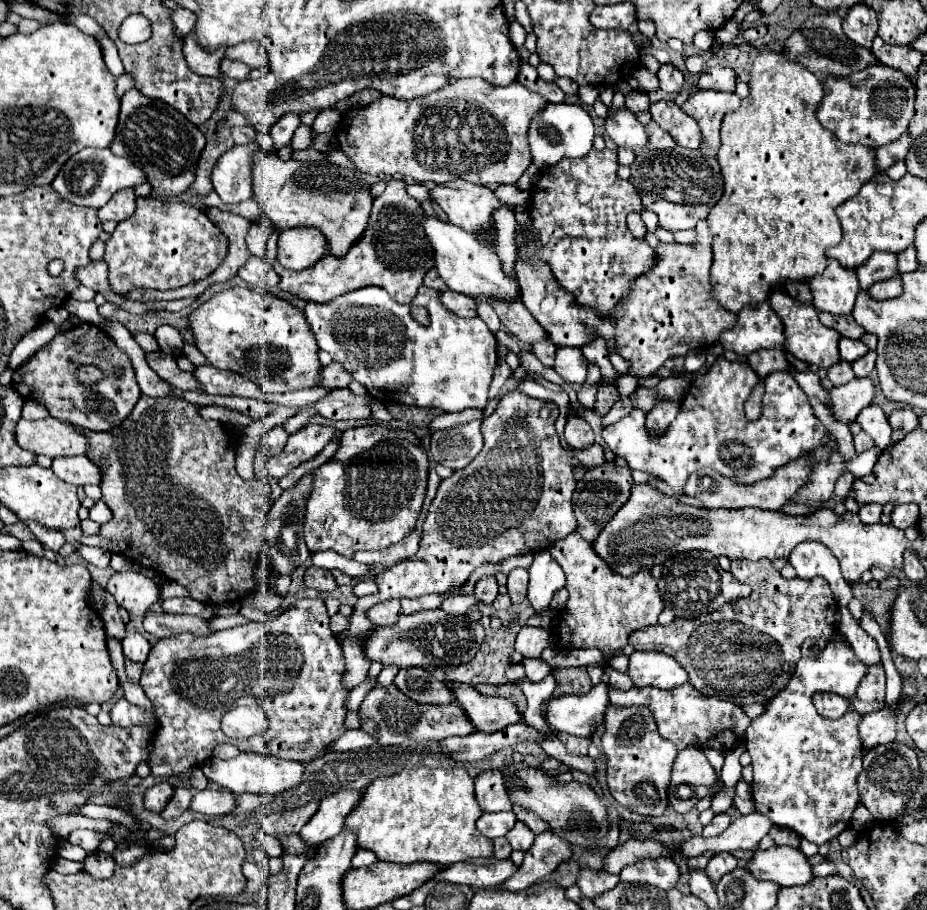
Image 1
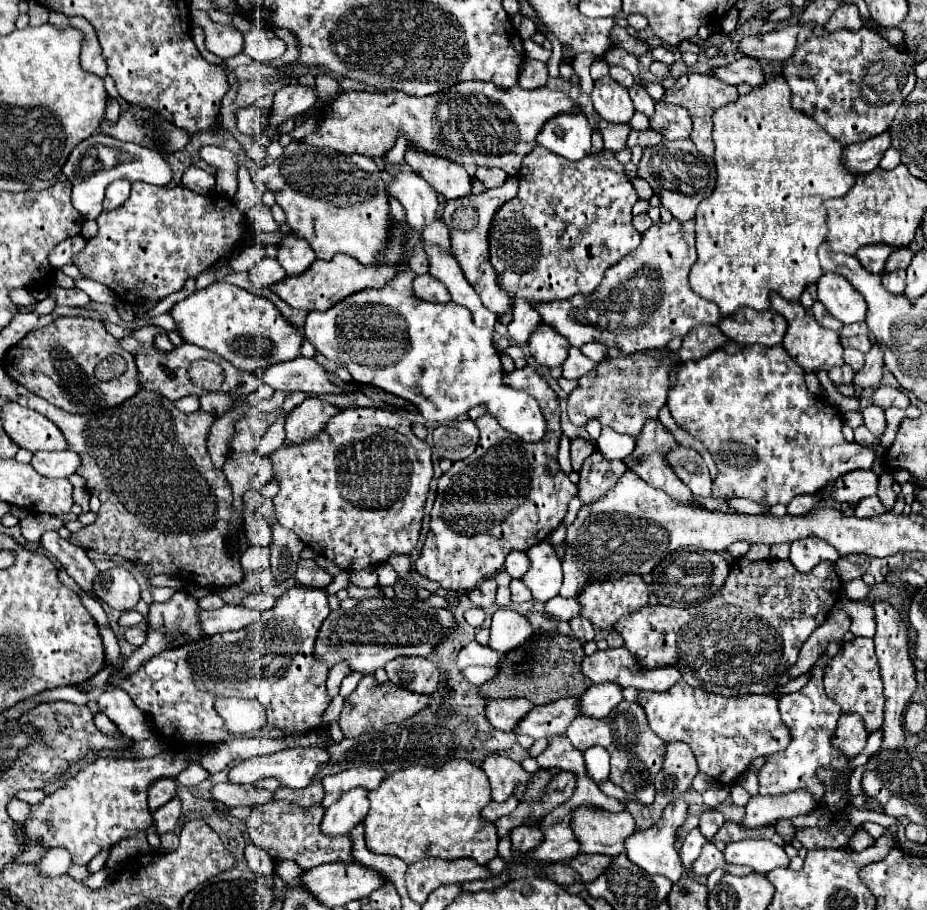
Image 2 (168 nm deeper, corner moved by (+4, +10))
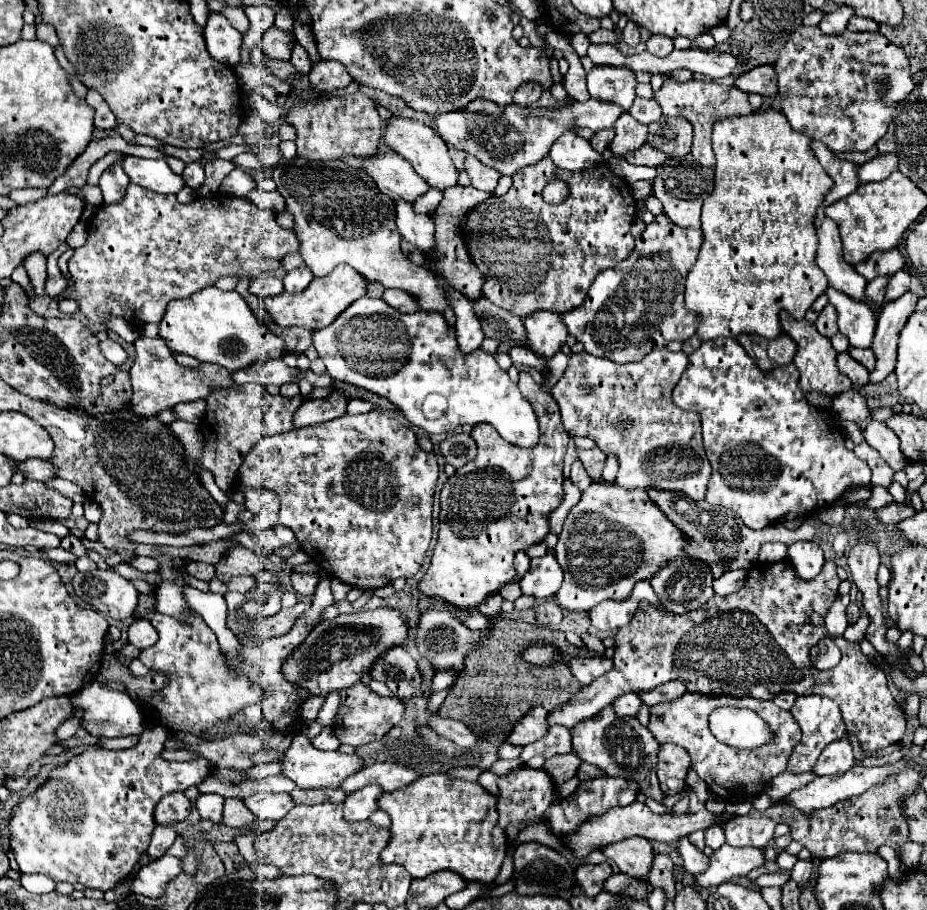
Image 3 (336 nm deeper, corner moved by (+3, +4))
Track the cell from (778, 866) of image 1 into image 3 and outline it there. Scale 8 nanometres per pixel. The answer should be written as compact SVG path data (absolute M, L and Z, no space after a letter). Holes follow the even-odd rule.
M725 844L721 850L715 850L709 858L705 872L695 876L699 888L715 888L735 876L747 876L753 868L763 866L765 854L757 848L733 848Z

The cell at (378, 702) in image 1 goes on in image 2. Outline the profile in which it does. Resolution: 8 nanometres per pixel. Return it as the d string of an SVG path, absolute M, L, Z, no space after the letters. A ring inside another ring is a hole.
M368 674L360 680L356 690L346 698L342 714L340 714L340 728L346 738L356 738L356 736L362 736L364 732L372 732L372 730L378 730L388 724L400 724L402 720L416 716L418 712L422 712L428 706L430 706L428 694L426 696L412 694L410 690L402 690L400 686L396 686L392 682L380 684L372 674Z

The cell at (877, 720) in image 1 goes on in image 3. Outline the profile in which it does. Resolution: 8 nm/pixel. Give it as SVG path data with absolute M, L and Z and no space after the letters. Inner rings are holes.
M841 738L841 740L835 740L825 746L825 752L821 752L821 756L811 772L815 776L829 776L829 774L847 772L851 766L855 766L851 744L847 738Z

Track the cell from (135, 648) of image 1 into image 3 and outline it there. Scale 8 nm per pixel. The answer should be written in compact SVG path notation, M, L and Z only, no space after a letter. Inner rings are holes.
M137 618L129 626L129 642L133 646L137 646L139 650L145 650L145 648L149 648L149 646L153 646L157 642L157 630L151 626L149 620Z

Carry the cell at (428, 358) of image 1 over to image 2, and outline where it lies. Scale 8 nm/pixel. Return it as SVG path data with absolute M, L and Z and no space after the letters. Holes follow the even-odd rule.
M408 268L380 290L360 290L360 294L352 294L352 298L344 298L344 302L338 302L324 312L308 312L304 336L320 354L346 368L356 382L382 388L412 402L428 422L454 420L456 416L466 414L472 406L486 404L488 412L498 418L502 428L518 434L522 440L540 440L546 424L538 402L526 392L502 384L504 370L500 354L492 346L492 332L478 328L464 306L456 306L454 302L432 304L416 298L412 290L414 278L416 274Z

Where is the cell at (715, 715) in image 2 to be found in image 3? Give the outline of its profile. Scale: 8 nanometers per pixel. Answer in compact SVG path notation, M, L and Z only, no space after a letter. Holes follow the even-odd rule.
M685 692L679 700L653 706L651 708L649 730L653 732L653 736L657 738L659 744L671 742L671 744L683 746L691 756L691 766L705 780L709 790L715 796L719 796L719 798L723 798L727 802L751 800L751 798L761 796L761 792L765 790L765 784L769 784L777 774L785 772L787 762L789 762L789 757L791 756L791 750L802 738L801 728L793 720L793 714L787 712L787 710L781 710L775 702L757 700L757 698L751 698L751 696L745 696L745 698L737 698L737 696L705 696L705 694L699 694L699 692ZM723 704L749 708L749 710L757 712L763 720L769 720L771 728L775 728L775 732L777 732L775 740L771 744L755 748L755 750L731 748L731 746L723 746L721 742L717 742L717 738L709 732L707 716L715 708L719 708Z

